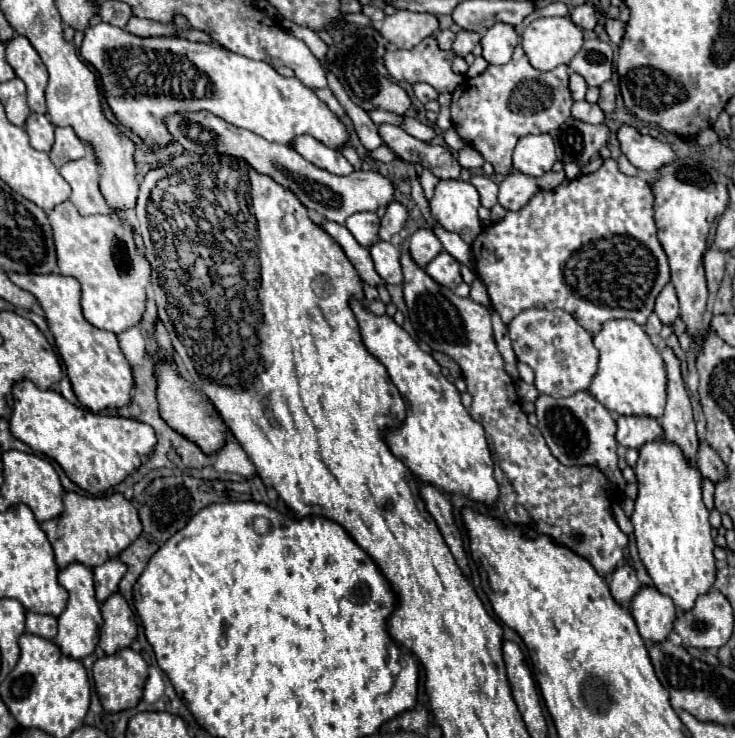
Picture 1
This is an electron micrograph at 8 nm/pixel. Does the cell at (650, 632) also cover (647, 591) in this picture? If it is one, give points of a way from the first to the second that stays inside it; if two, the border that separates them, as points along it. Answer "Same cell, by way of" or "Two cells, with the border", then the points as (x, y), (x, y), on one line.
Same cell, by way of (655, 613)

